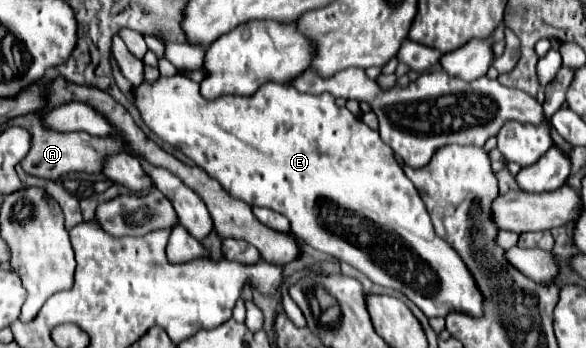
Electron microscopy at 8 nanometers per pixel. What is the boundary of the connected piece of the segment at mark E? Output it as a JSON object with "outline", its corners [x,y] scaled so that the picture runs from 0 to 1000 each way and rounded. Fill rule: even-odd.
{"outline":[[[304,204],[294,221],[270,221],[266,233],[242,233],[235,250],[225,256],[225,296],[235,313],[242,348],[249,353],[253,371],[259,371],[280,411],[297,417],[300,428],[307,428],[317,451],[324,451],[338,480],[345,480],[352,497],[358,497],[358,509],[365,509],[392,560],[420,578],[430,595],[457,595],[471,612],[481,612],[485,624],[491,624],[495,647],[498,647],[498,670],[519,693],[522,704],[553,721],[580,750],[597,756],[601,767],[608,767],[611,779],[618,779],[631,807],[672,830],[672,836],[686,836],[710,882],[717,882],[717,894],[734,917],[734,911],[761,911],[761,899],[771,894],[785,894],[805,911],[823,911],[826,899],[826,865],[823,865],[823,842],[816,842],[816,819],[809,819],[805,796],[802,796],[802,773],[795,773],[795,756],[788,750],[788,739],[782,739],[782,727],[775,727],[775,710],[768,710],[768,698],[754,693],[744,670],[741,652],[734,641],[734,624],[727,612],[727,595],[713,560],[713,549],[706,543],[706,532],[696,520],[696,509],[689,503],[686,480],[679,474],[672,434],[648,399],[645,376],[635,376],[625,353],[618,353],[611,336],[604,336],[594,313],[584,313],[570,296],[570,273],[563,267],[546,267],[546,273],[529,273],[529,267],[509,267],[509,256],[502,256],[495,239],[464,239],[457,233],[454,244],[447,244],[447,256],[440,256],[440,267],[427,273],[427,279],[403,279],[403,273],[386,273],[386,279],[372,279],[365,290],[352,290],[341,261],[338,261],[338,239],[324,233],[324,221],[311,204]]]}

